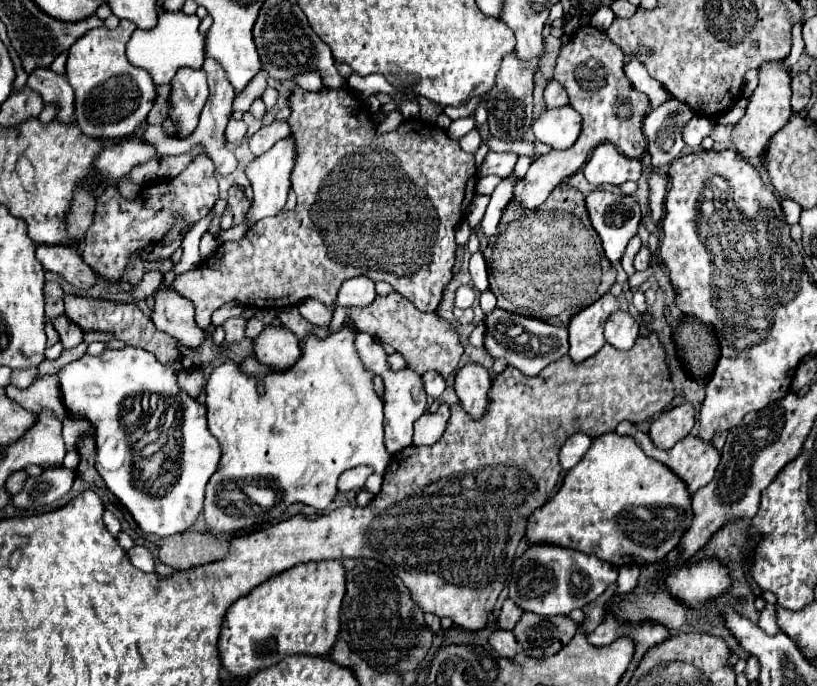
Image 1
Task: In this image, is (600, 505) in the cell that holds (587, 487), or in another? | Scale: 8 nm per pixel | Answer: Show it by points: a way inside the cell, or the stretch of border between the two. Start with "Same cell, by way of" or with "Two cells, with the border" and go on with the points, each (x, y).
Same cell, by way of (596, 484)

